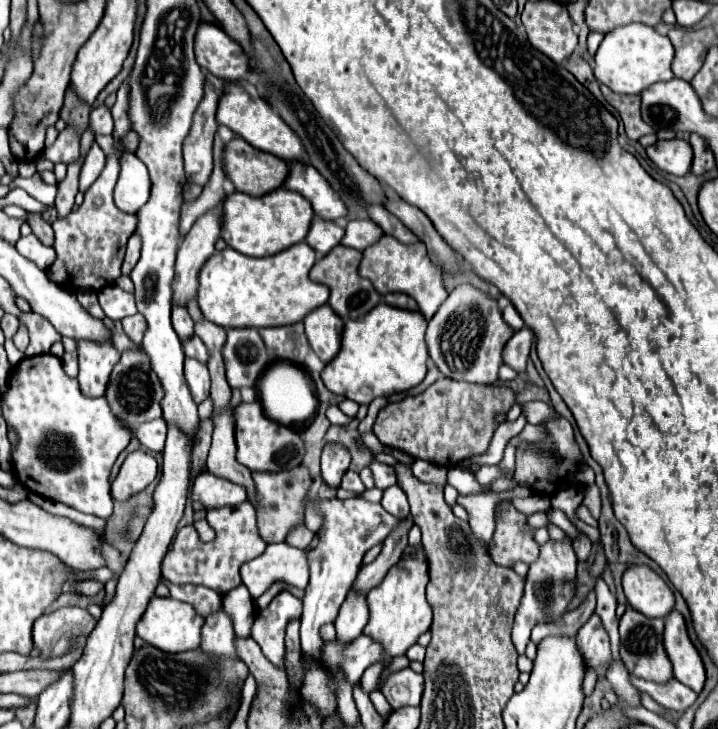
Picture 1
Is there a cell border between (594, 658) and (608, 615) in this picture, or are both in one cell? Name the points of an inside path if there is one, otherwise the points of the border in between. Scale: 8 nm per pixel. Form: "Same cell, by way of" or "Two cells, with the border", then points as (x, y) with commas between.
Two cells, with the border (595, 614), (598, 614), (600, 616), (602, 623), (604, 624), (604, 628), (608, 632), (610, 638), (611, 653), (613, 658)

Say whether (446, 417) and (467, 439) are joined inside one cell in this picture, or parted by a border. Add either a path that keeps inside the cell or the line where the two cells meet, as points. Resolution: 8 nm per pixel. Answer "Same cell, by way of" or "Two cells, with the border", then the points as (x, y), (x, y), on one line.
Same cell, by way of (456, 429)

